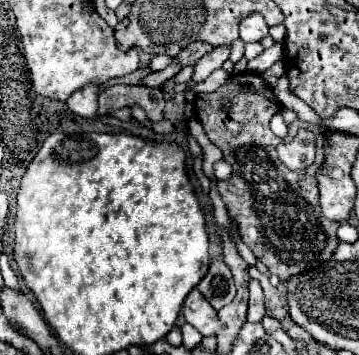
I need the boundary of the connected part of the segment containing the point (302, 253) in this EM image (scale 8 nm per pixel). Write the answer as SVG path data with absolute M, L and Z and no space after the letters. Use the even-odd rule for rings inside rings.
M233 74L219 90L211 94L199 94L195 98L195 114L199 122L203 124L209 140L223 150L225 162L231 164L233 174L229 180L219 182L219 194L229 210L231 220L237 224L239 234L243 242L253 250L253 254L269 268L271 274L277 274L281 282L285 284L287 278L293 278L295 274L303 274L303 270L313 270L315 266L321 266L335 254L339 240L337 240L337 222L331 222L321 216L319 206L319 188L317 188L317 170L325 162L323 154L323 140L317 140L317 156L315 162L303 170L289 170L277 156L277 144L283 140L277 138L269 130L269 120L279 110L279 100L275 98L273 90L267 86L267 82L257 74Z

